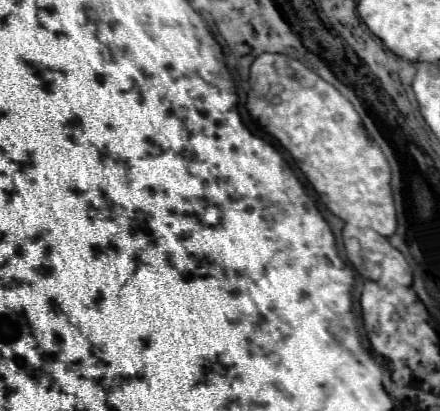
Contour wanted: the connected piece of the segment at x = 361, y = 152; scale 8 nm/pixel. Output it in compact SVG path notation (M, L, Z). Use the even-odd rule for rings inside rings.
M261 53L253 65L251 65L251 93L247 101L249 113L271 133L297 161L303 175L309 179L313 189L319 193L321 201L327 205L327 209L343 219L345 223L353 223L359 227L373 227L383 237L391 237L397 229L397 217L395 217L395 205L389 189L391 173L387 157L381 153L379 145L371 141L371 137L365 133L365 127L361 125L361 117L355 115L353 105L337 91L333 85L329 85L325 79L321 79L317 73L305 69L305 65L297 65L299 61L279 55L279 53ZM295 79L319 79L313 87L303 87Z

